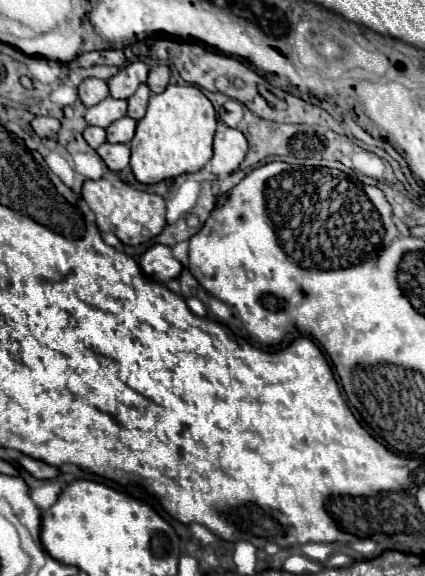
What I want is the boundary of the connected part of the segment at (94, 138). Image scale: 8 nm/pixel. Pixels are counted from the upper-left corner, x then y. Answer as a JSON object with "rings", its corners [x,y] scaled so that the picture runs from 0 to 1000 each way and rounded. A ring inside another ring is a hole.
{"rings":[[[205,219],[195,229],[195,240],[214,257],[233,257],[247,247],[247,226],[228,219]]]}

